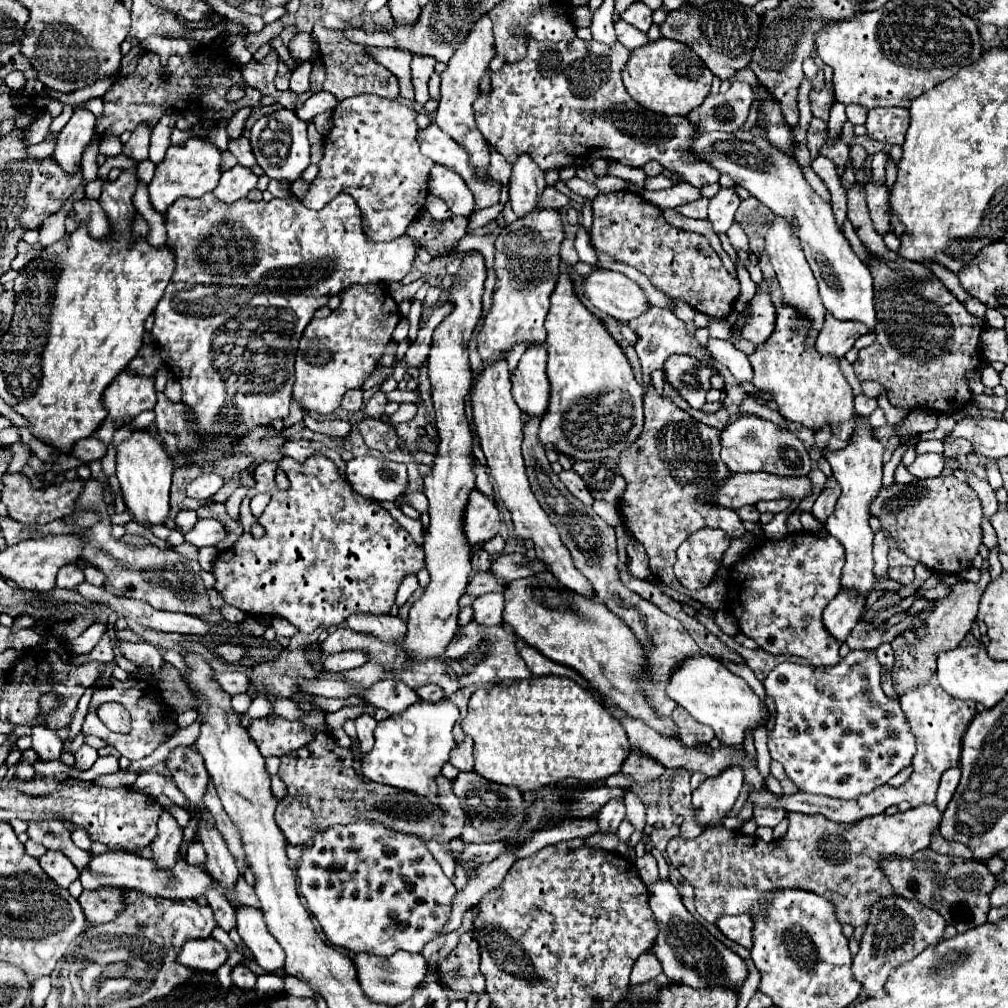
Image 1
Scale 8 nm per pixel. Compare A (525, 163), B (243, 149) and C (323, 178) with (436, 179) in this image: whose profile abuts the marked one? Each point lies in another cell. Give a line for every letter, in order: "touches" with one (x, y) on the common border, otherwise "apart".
A: apart
B: apart
C: touches (428, 178)

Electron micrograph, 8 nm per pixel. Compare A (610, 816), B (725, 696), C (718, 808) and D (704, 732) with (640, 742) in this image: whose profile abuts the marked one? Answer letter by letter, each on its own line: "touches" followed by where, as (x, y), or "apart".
A: apart
B: touches (727, 745)
C: touches (722, 771)
D: touches (687, 746)

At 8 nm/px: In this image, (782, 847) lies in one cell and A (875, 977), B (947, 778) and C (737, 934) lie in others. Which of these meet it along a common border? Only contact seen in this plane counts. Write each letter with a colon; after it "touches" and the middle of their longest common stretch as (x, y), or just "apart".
A: touches (871, 906)
B: touches (937, 808)
C: touches (733, 915)

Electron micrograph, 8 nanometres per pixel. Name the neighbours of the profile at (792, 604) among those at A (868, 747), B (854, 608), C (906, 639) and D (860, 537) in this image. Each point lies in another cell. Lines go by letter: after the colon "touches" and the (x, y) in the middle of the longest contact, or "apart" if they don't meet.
A: touches (826, 667)
B: touches (823, 622)
C: apart
D: touches (844, 556)

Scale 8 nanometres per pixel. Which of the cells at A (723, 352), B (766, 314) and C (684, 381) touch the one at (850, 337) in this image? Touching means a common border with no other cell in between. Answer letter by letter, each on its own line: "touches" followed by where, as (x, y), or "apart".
A: apart
B: apart
C: apart

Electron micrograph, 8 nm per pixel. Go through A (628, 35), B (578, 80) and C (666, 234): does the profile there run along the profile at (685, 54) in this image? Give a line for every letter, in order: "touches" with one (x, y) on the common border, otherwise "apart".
A: touches (640, 45)
B: touches (637, 101)
C: apart

